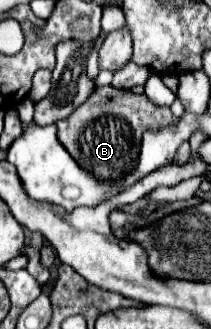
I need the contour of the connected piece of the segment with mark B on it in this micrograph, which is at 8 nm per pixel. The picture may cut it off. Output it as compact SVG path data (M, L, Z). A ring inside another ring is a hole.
M114 86L98 88L88 102L72 112L70 118L58 122L58 140L80 164L80 168L100 176L100 180L120 180L124 172L136 166L136 156L140 154L142 134L148 130L164 128L164 124L176 124L176 116L170 108L156 108L144 94L134 94L130 90L120 90Z

